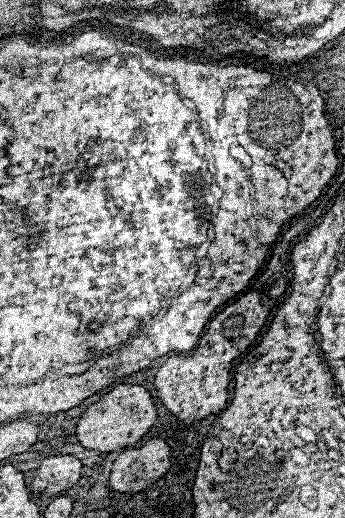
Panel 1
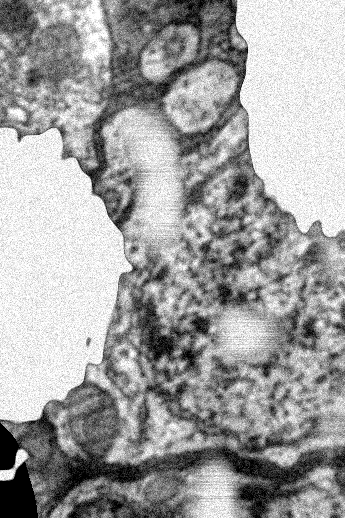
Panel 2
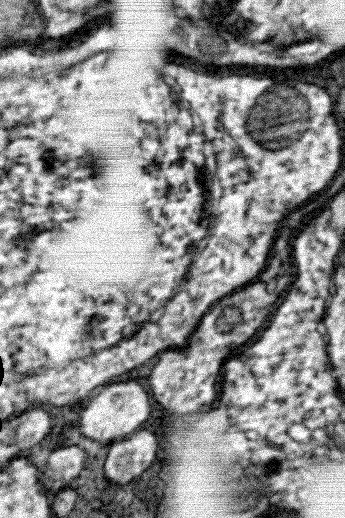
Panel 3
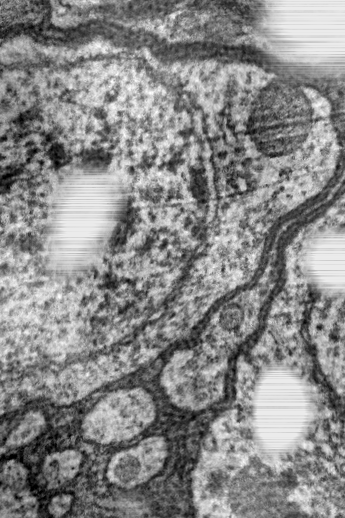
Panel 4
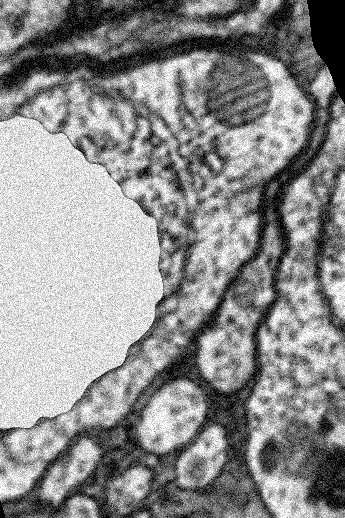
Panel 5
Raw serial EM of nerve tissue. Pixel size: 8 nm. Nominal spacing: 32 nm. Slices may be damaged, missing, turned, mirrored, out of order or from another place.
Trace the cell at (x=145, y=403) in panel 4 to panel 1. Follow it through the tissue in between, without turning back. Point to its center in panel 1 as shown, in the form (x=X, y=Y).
(x=125, y=414)

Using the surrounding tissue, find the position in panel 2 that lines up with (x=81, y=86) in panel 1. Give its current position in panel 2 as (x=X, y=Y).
(x=289, y=415)

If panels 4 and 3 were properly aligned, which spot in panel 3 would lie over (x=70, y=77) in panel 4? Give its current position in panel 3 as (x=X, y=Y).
(x=71, y=81)

